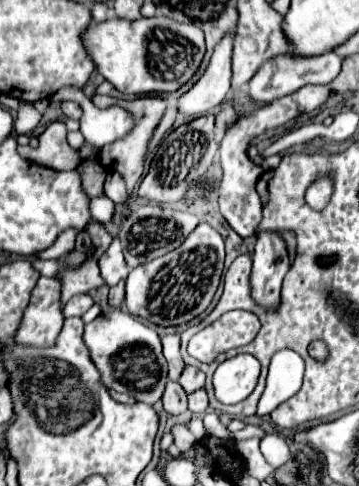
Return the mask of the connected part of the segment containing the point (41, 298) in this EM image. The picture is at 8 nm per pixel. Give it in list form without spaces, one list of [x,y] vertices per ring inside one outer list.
[[[40,277],[30,305],[24,313],[22,325],[16,333],[16,341],[34,347],[50,347],[58,337],[62,327],[62,311],[60,311],[60,287],[56,279]]]

